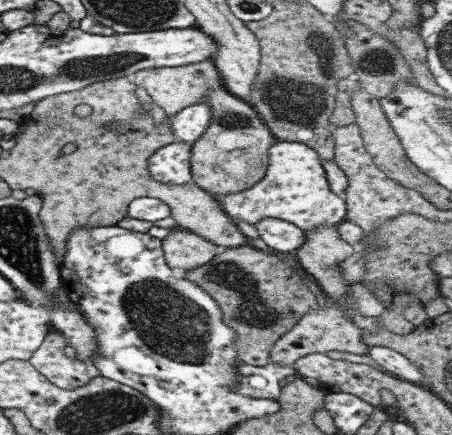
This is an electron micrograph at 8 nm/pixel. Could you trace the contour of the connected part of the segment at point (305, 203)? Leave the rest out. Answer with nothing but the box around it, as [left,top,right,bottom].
[215,141,346,231]

